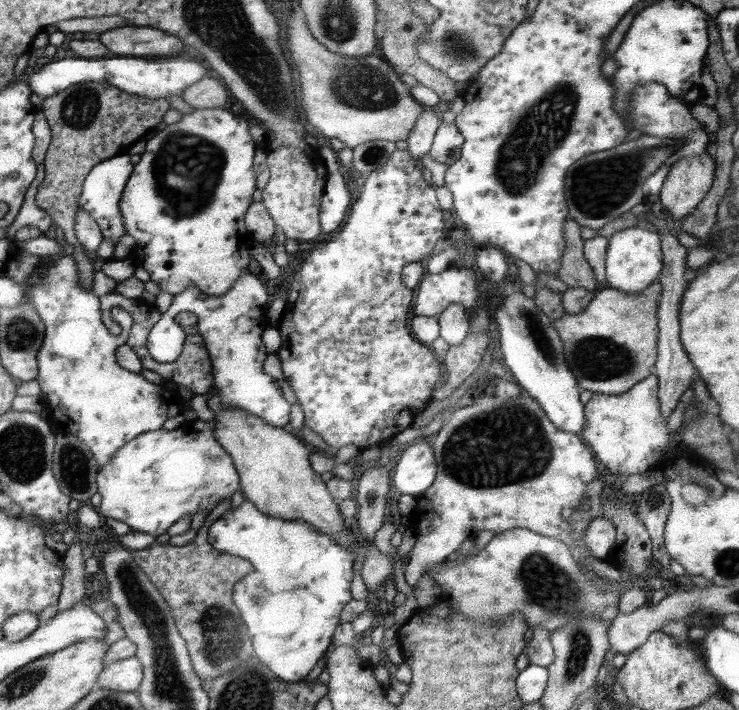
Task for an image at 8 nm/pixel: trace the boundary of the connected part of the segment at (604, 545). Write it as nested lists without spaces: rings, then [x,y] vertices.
[[[597,514],[597,518],[589,522],[583,541],[591,556],[604,560],[611,551],[615,536],[614,525],[605,516]]]

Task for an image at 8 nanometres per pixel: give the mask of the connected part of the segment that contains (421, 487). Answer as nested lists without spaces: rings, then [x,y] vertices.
[[[426,441],[409,446],[395,467],[392,486],[416,498],[432,486],[437,473],[434,453]]]

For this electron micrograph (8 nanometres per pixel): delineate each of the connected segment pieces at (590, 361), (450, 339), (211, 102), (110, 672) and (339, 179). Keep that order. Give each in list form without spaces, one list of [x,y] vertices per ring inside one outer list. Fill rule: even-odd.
[[[660,281],[643,292],[622,292],[606,288],[596,292],[584,312],[553,319],[565,348],[566,360],[583,390],[617,395],[654,374],[659,357],[659,301],[663,293]]]
[[[450,303],[437,318],[440,325],[439,337],[449,346],[457,345],[466,338],[474,311],[458,303]]]
[[[204,77],[197,84],[185,89],[183,100],[194,109],[221,108],[228,100],[228,92],[224,86],[212,77]]]
[[[136,656],[105,666],[96,687],[122,693],[137,693],[144,680],[144,667]]]
[[[326,146],[318,149],[321,158],[329,172],[329,184],[326,185],[325,195],[321,200],[321,232],[335,234],[336,228],[344,224],[344,214],[350,208],[351,194],[339,170],[337,152]]]

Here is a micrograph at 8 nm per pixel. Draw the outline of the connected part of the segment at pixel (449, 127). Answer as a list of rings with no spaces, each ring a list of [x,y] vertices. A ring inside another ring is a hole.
[[[441,121],[434,136],[430,156],[432,160],[450,167],[460,159],[463,144],[464,136],[456,124]]]

